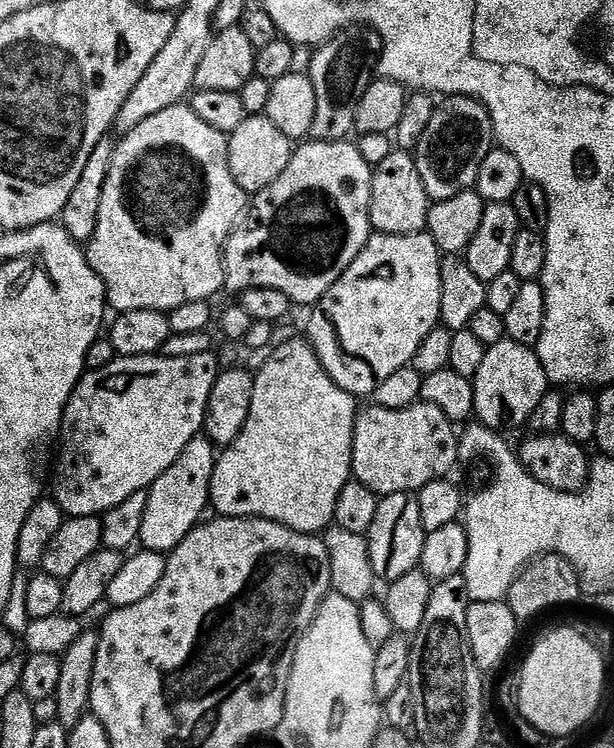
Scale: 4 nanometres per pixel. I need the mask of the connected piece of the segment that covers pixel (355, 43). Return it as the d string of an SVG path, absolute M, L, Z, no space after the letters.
M345 26L336 33L332 39L319 45L311 53L312 65L306 68L306 75L312 80L314 86L314 126L310 126L308 136L312 140L334 142L347 141L348 135L356 132L356 115L358 102L362 102L362 94L372 85L374 73L372 67L376 59L381 59L384 51L382 38L375 28L352 28Z

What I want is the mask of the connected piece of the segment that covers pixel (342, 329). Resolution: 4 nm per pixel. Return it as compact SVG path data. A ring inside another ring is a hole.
M427 230L414 234L376 232L368 239L358 258L350 262L342 278L338 278L338 282L334 282L329 292L318 301L318 308L324 311L325 317L318 317L316 324L309 326L307 335L317 336L317 340L314 340L316 353L339 388L346 390L351 396L363 398L378 391L387 380L389 383L398 370L411 365L426 334L430 334L430 330L440 324L441 259L440 247Z

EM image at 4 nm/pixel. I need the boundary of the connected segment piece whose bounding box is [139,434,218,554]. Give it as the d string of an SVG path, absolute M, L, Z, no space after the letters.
M207 435L193 438L190 446L147 489L148 502L146 514L142 520L139 543L152 552L167 554L182 543L201 523L204 511L209 511L212 494L212 475L218 459L217 449Z

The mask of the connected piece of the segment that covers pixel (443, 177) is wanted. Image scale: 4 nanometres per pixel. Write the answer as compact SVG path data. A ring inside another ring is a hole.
M467 94L447 97L437 107L434 118L430 118L426 134L422 134L414 149L418 174L422 178L422 186L426 186L426 194L437 201L475 189L482 162L486 162L493 150L492 116L484 105Z

